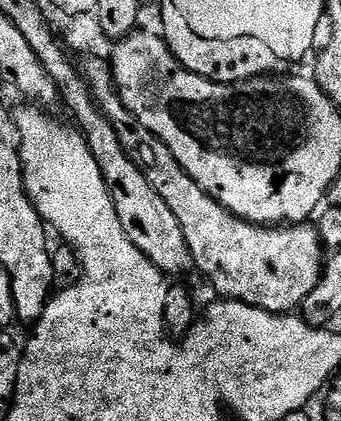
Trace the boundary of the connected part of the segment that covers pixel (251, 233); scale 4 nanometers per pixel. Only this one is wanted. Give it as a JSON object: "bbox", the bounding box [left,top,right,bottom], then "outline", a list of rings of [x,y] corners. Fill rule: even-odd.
{"bbox":[81,57,325,314],"outline":[[[91,57],[81,65],[83,75],[86,77],[93,99],[99,104],[99,109],[113,123],[117,131],[117,139],[121,139],[121,147],[125,147],[125,155],[141,167],[145,179],[153,183],[153,191],[165,199],[169,211],[177,215],[177,223],[181,223],[181,231],[185,231],[185,243],[189,243],[191,259],[196,270],[200,269],[205,276],[211,280],[211,285],[216,289],[220,298],[229,301],[240,301],[249,303],[253,307],[261,307],[270,313],[290,314],[302,306],[303,300],[317,287],[319,277],[323,273],[325,264],[325,246],[323,238],[319,236],[318,228],[311,223],[300,223],[298,225],[280,225],[278,227],[268,227],[266,225],[254,225],[252,221],[242,221],[235,217],[217,199],[213,199],[173,159],[173,151],[153,135],[142,125],[131,112],[129,107],[119,98],[119,89],[115,86],[115,76],[111,74],[110,64],[99,57]]]}

